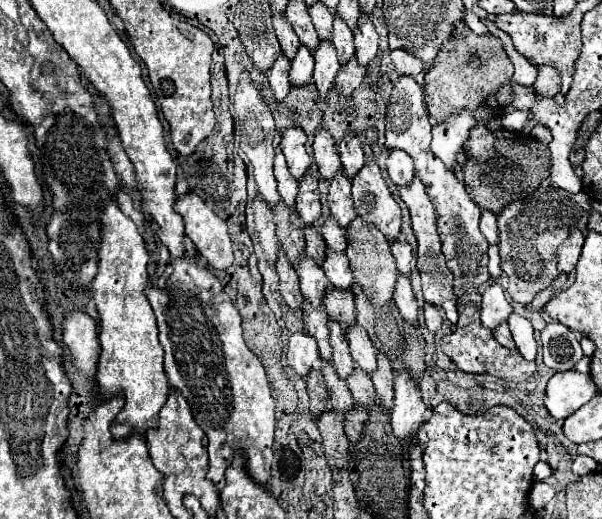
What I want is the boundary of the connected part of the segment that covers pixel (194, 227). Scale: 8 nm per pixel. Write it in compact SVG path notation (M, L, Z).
M185 194L175 202L175 212L185 222L185 234L197 246L197 252L215 270L227 270L233 264L231 238L225 220L213 214L195 194Z

